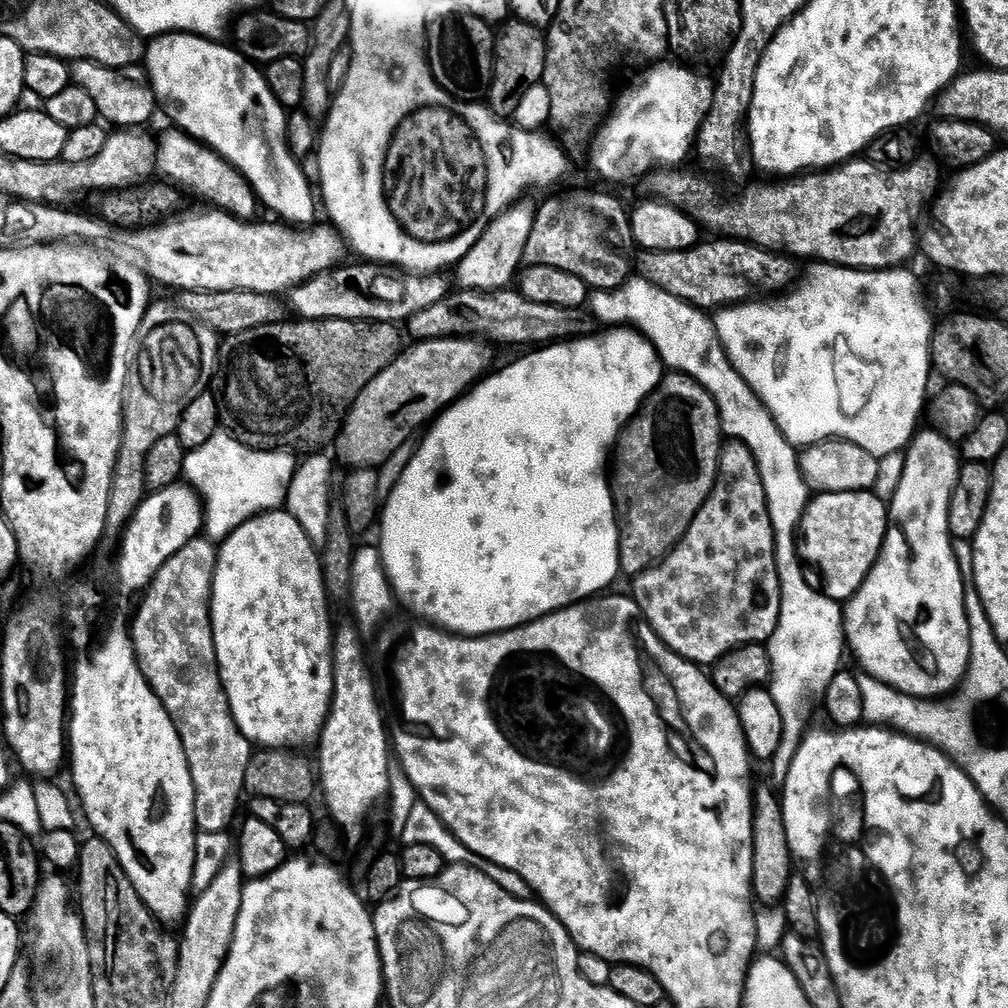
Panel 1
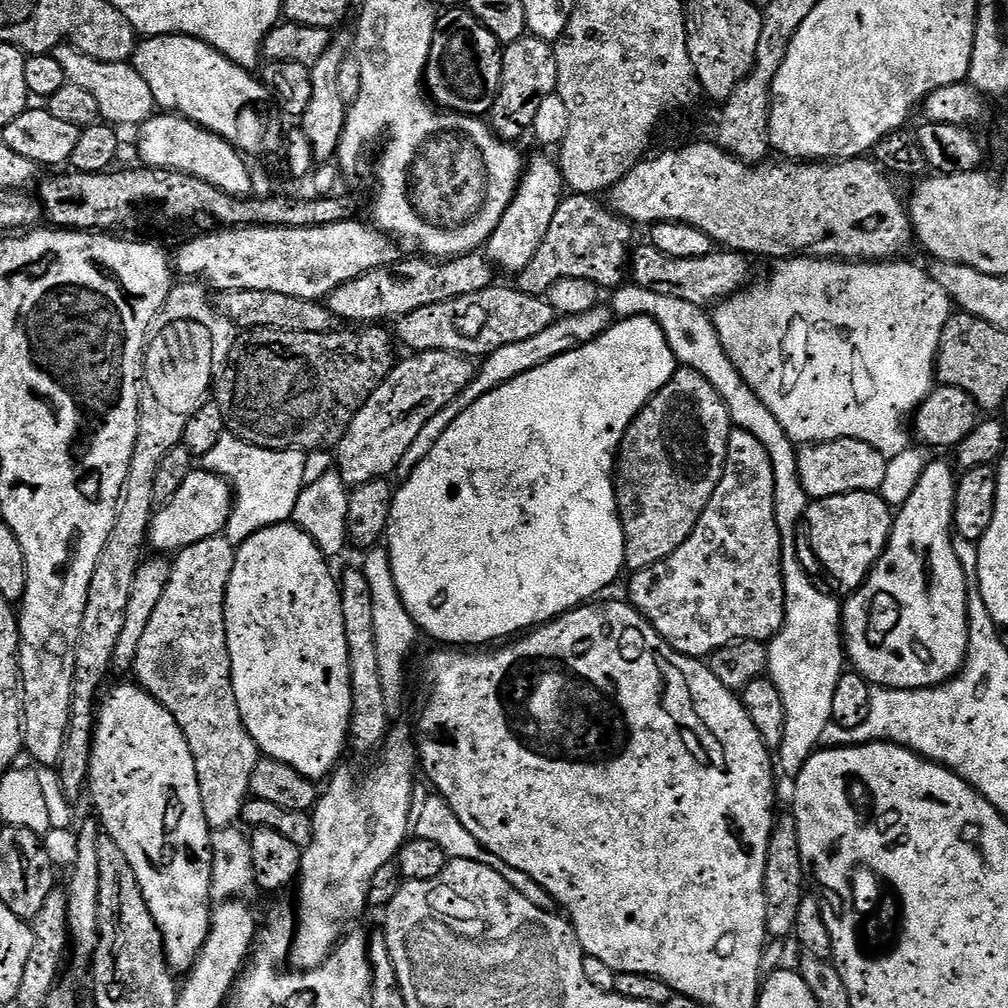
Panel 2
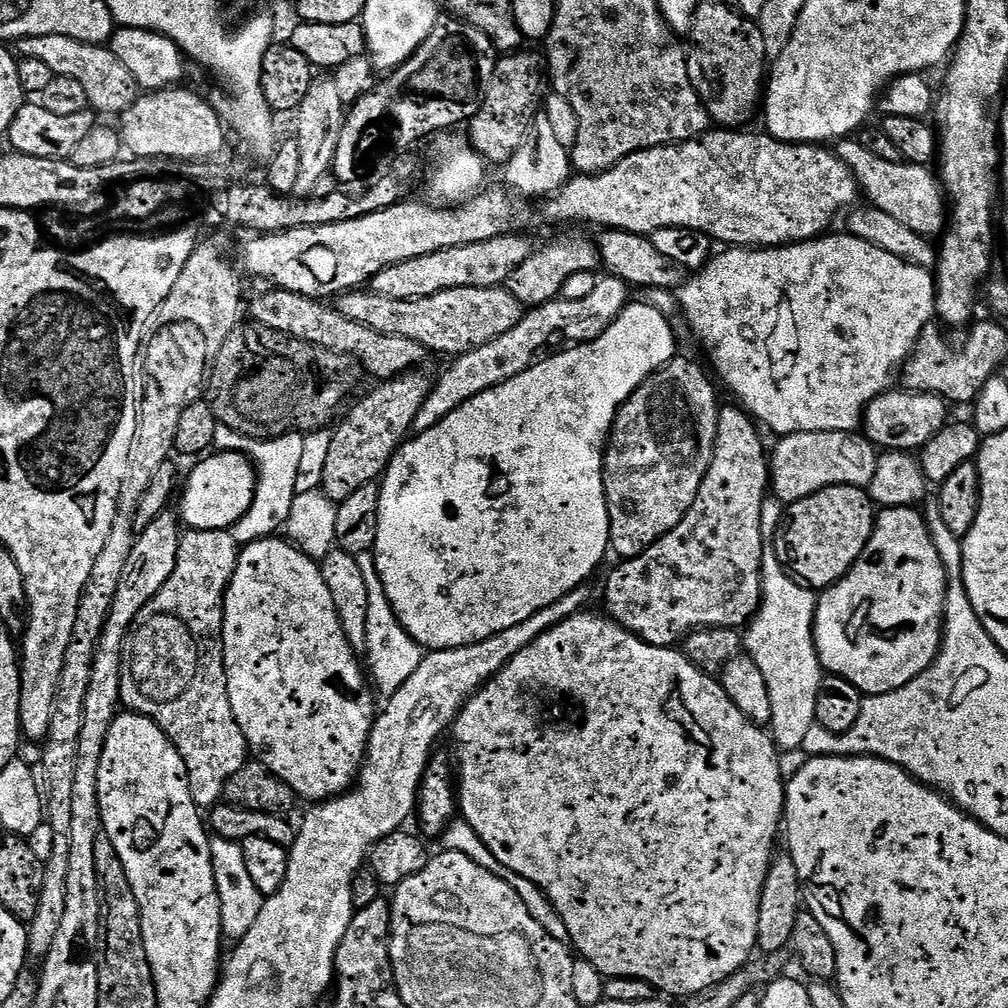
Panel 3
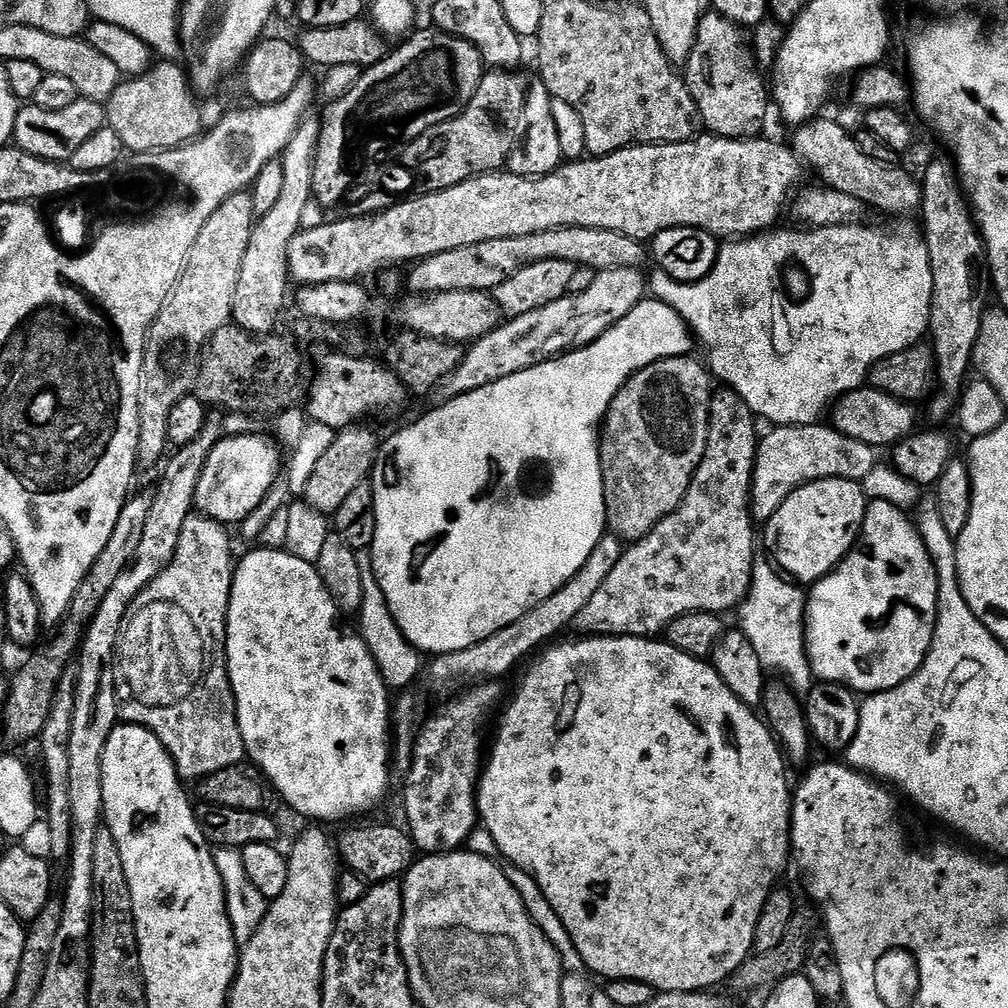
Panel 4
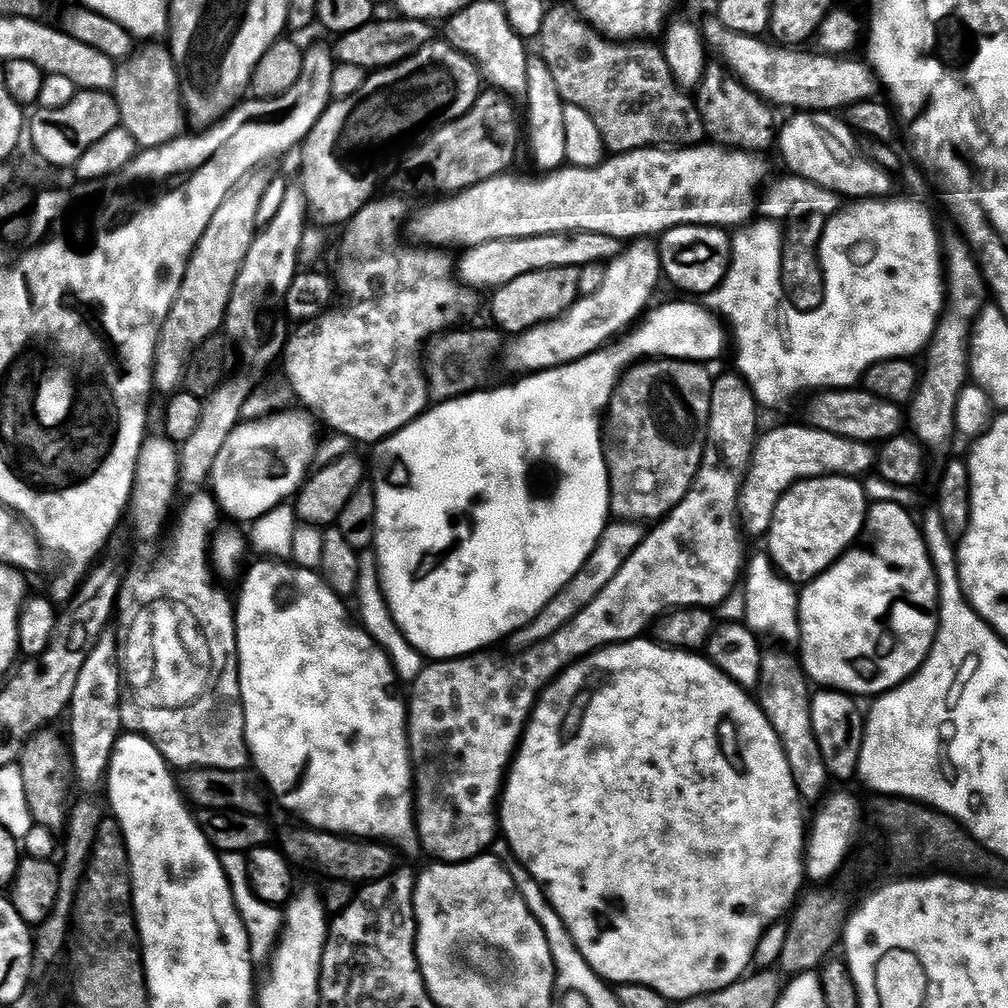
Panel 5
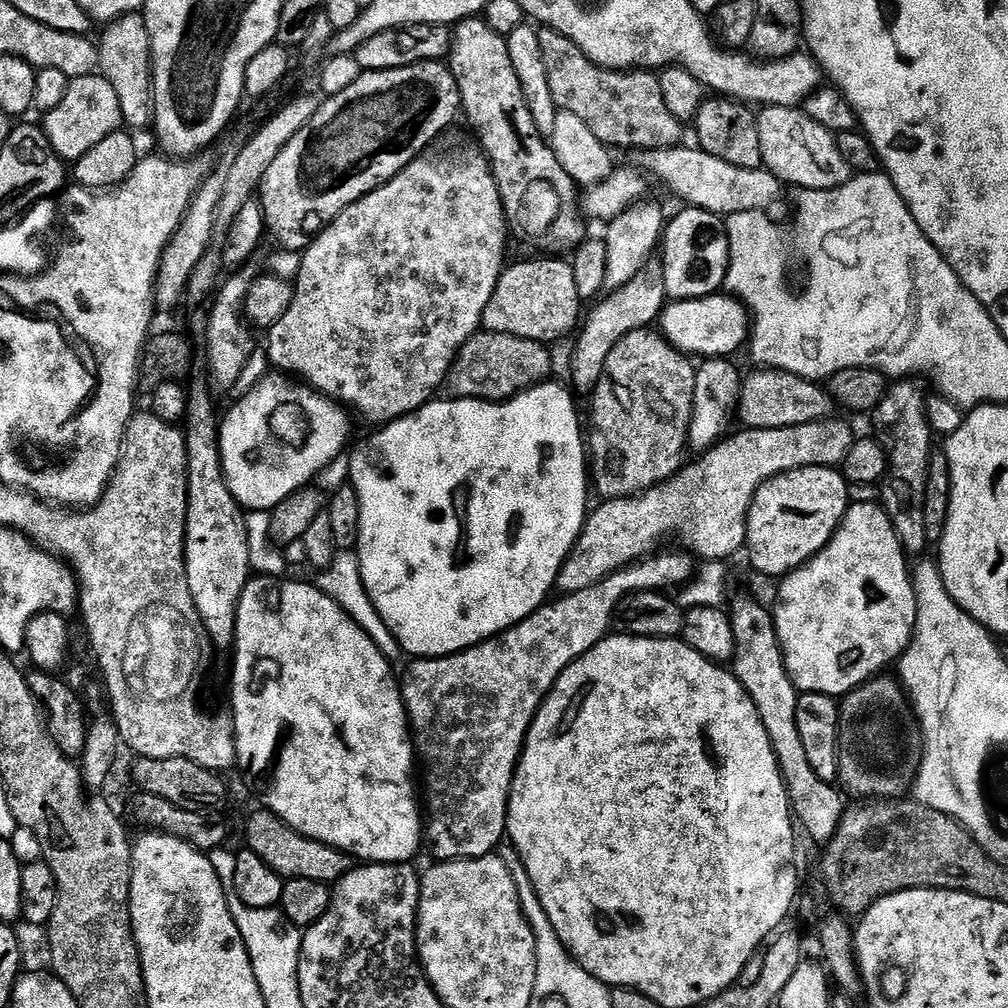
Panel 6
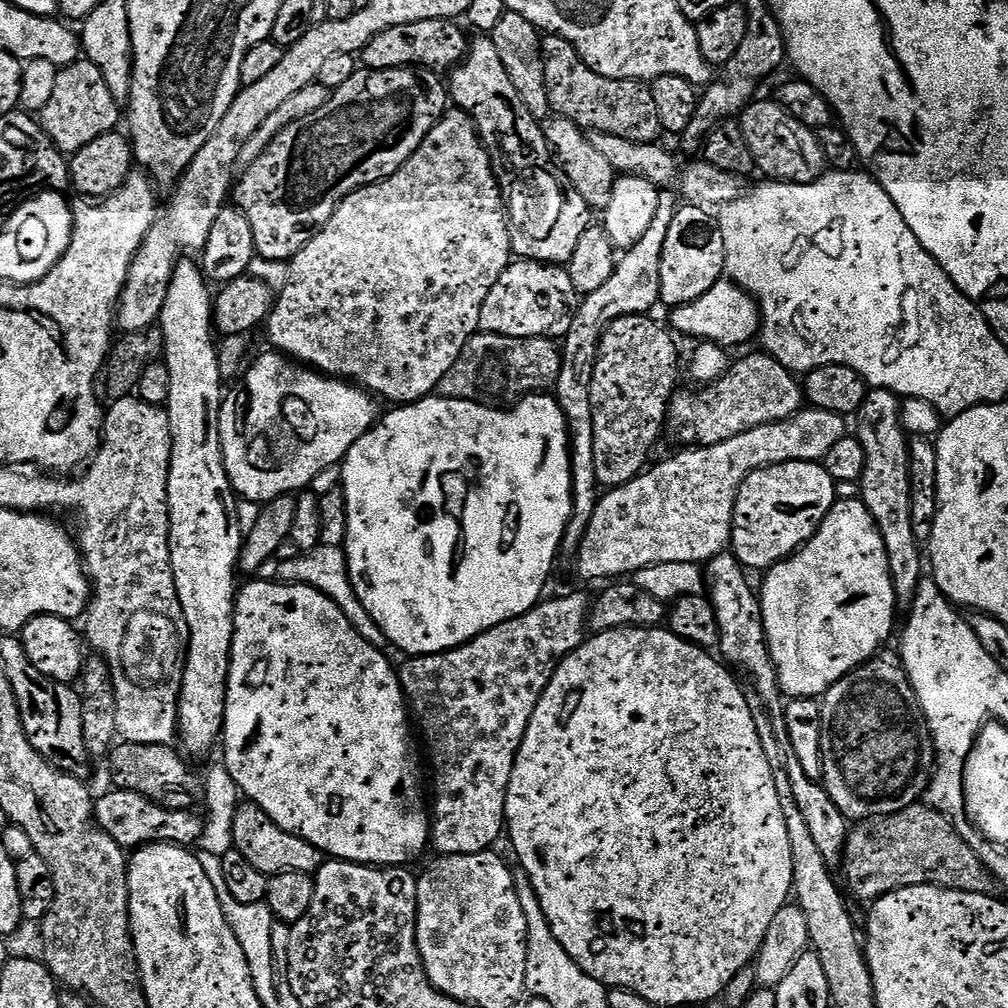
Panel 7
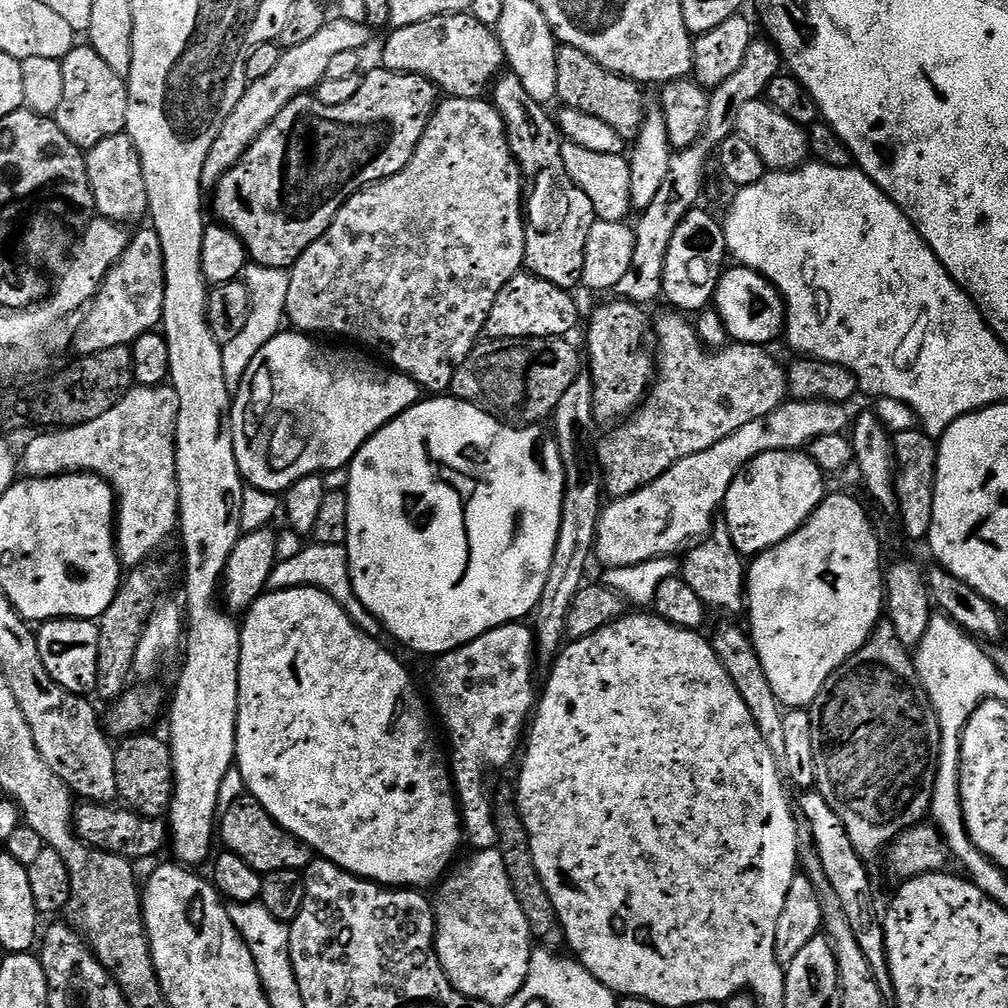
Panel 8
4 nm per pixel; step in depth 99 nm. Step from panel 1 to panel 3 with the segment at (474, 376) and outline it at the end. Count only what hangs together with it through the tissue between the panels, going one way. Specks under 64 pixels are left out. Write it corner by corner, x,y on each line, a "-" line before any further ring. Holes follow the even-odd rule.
413,370
395,380
383,381
365,400
353,403
352,413
339,421
340,429
332,432
330,450
322,469
322,491
329,499
339,502
350,498
350,494
362,490
362,486
383,477
393,454
409,439
414,418
418,418
418,412
432,393
433,381
428,381
422,373

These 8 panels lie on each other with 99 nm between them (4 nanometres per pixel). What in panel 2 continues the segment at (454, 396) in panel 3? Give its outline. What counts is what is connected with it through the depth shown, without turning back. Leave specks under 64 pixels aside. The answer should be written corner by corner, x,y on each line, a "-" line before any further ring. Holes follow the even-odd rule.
597,306
591,308
589,312
583,312
577,316
566,316
557,319
546,330
542,330
542,334
534,334
534,338
526,338
526,342
514,342
510,346
502,346
498,350
494,350
486,357
483,357
484,364
475,369
473,378
467,386
457,394
452,402
446,405
442,410
438,410
438,414
434,414
434,418
430,418
430,422
426,422
426,426
422,426
422,430
418,434
418,438
414,438
414,442
410,446
408,456
413,461
419,462
421,458
434,446
434,442
438,442
438,438
446,430
446,426
450,426
450,422
454,422
454,418
458,418
458,414
462,414
471,404
478,402
478,398
482,398
488,392
493,392
496,388
512,380
516,376
521,376
524,372
529,372
532,368
553,360
556,356
560,356
563,352
568,352
582,344
589,344
591,340
596,339
611,328
614,323
614,313
611,307

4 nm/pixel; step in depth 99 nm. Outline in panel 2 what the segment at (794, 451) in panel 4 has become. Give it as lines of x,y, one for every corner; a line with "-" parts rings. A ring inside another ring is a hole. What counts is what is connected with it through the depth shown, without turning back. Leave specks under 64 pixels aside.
828,440
825,444
809,444
799,449
796,457
796,474
805,494
812,500
825,500
847,492
879,493
886,475
888,460
874,446
861,440

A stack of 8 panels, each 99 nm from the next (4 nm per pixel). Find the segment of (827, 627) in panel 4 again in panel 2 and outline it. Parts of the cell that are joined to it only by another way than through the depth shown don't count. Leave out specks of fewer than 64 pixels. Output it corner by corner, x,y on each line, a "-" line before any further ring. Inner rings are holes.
929,459
921,471
917,485
914,486
913,493
905,500
904,504
898,508
892,521
892,532
888,535
888,544
884,547
884,553
877,558
876,563
872,565
867,580
847,597
842,604
842,635
843,643
846,645
846,656
850,661
851,667
859,672
869,685
882,688
931,688
928,682
928,676
924,676
924,660
932,664
932,636
924,640
924,608
936,608
936,604
924,604
924,596
956,596
956,608
960,608
960,616
956,616
956,624
960,624
960,632
968,632
968,598
970,595
970,580
964,577
964,564
960,561
960,556
956,553
956,548
952,545
954,539
953,512
955,510
956,489
958,483
957,473
954,472
948,476
948,471
953,468
949,461

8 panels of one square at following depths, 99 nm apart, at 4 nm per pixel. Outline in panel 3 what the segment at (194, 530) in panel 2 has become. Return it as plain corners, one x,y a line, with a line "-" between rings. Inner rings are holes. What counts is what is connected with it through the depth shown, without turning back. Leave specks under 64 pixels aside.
242,452
208,454
188,476
184,501
178,507
183,523
192,530
230,530
250,510
256,498
256,469

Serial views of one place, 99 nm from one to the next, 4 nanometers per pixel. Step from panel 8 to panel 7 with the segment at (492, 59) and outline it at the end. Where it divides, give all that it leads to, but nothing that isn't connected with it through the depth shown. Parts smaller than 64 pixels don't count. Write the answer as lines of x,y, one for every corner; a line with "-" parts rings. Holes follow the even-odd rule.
455,19
451,20
423,20
422,22
410,22
402,26
390,26
390,30
382,30
372,41
364,47
362,64
365,69
377,72
387,68
426,68
429,70
452,70
465,59
466,39
464,32
459,28

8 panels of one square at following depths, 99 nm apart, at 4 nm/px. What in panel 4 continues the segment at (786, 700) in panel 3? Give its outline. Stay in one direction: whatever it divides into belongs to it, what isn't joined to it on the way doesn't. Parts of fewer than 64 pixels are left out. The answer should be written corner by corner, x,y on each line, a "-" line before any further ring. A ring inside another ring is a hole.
762,558
757,559
752,575
752,589
740,612
740,630
754,646
759,661
767,669
783,672
787,676
785,679
797,693
806,694
814,686
812,663
807,652
807,595
797,585
788,586
779,578
782,579
769,561
766,563

